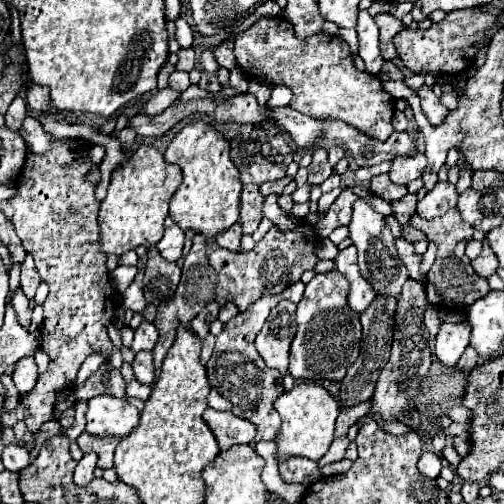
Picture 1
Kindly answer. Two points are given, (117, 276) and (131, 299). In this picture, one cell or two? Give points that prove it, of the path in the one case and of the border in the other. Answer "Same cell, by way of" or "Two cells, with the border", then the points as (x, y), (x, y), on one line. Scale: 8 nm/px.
Two cells, with the border (121, 293), (124, 293), (126, 291), (126, 288), (128, 288), (128, 286), (132, 284), (134, 278), (138, 275), (139, 269)

